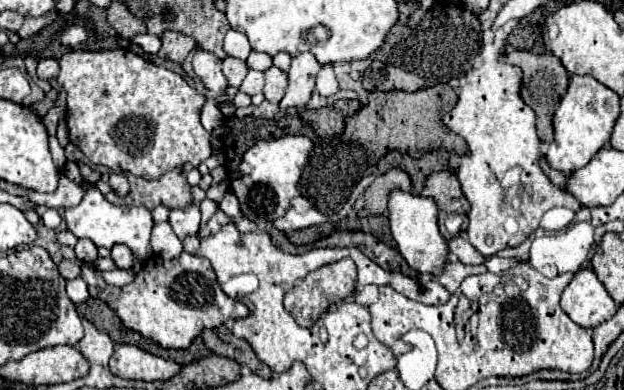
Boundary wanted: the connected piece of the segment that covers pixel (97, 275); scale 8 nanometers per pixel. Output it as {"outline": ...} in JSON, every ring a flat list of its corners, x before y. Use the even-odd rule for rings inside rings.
{"outline":[[182,253,166,263,154,255,142,265,136,279,122,289,104,283,102,273,94,271,88,263,82,265,82,279,88,283,90,295,108,303,124,327,142,333,166,349,188,349,202,329,216,329,230,319,240,319,250,313,244,303,230,299,220,289,210,261,200,255]]}

